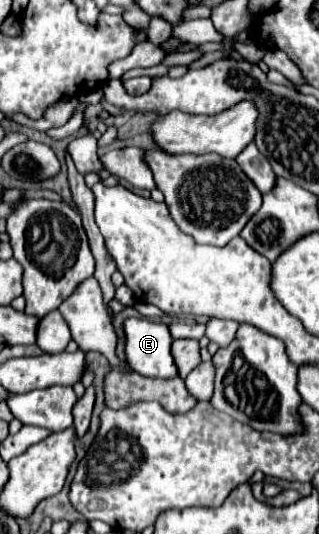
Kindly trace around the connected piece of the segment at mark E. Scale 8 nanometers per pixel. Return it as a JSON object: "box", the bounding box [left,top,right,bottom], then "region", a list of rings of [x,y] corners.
{"box":[124,317,178,379],"region":[[[132,317],[124,323],[124,331],[126,357],[136,373],[154,379],[178,377],[178,369],[170,353],[172,335],[168,325]]]}

